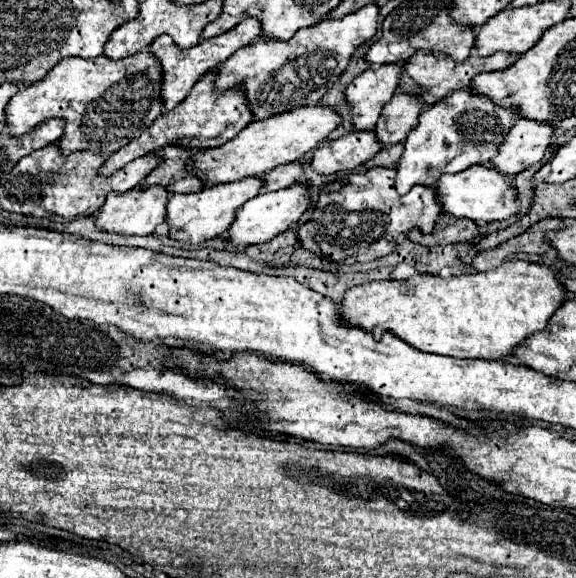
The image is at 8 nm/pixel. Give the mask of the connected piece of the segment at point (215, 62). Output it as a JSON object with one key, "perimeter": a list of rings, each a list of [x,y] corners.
{"perimeter":[[[243,20],[241,24],[237,24],[237,28],[221,34],[221,36],[215,36],[213,40],[201,40],[197,46],[193,48],[177,48],[173,44],[173,40],[169,40],[169,36],[159,36],[157,40],[153,40],[145,50],[155,56],[155,60],[161,64],[161,74],[163,74],[163,80],[161,80],[161,100],[165,104],[165,110],[171,110],[175,108],[183,96],[187,96],[191,92],[191,88],[195,86],[195,82],[207,74],[207,72],[213,72],[213,68],[217,68],[221,62],[225,62],[235,50],[247,46],[247,44],[253,44],[251,40],[257,38],[257,22],[255,20]]]}

